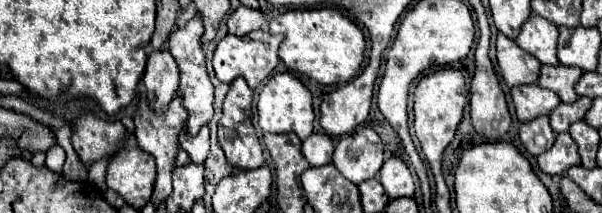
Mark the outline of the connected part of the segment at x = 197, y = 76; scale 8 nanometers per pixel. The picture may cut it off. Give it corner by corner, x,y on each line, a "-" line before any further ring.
194,16
184,28
178,28
170,34
170,54
174,56
178,70
180,70
180,88
178,88
178,96
184,102
184,108
188,110
188,122
186,122
186,130
188,134
198,134
198,130
212,118
214,110
212,110
212,100
214,100
214,86
208,78
206,72
206,60
204,60
204,52
202,52
202,44
200,44
200,36
204,32
202,26
202,18

